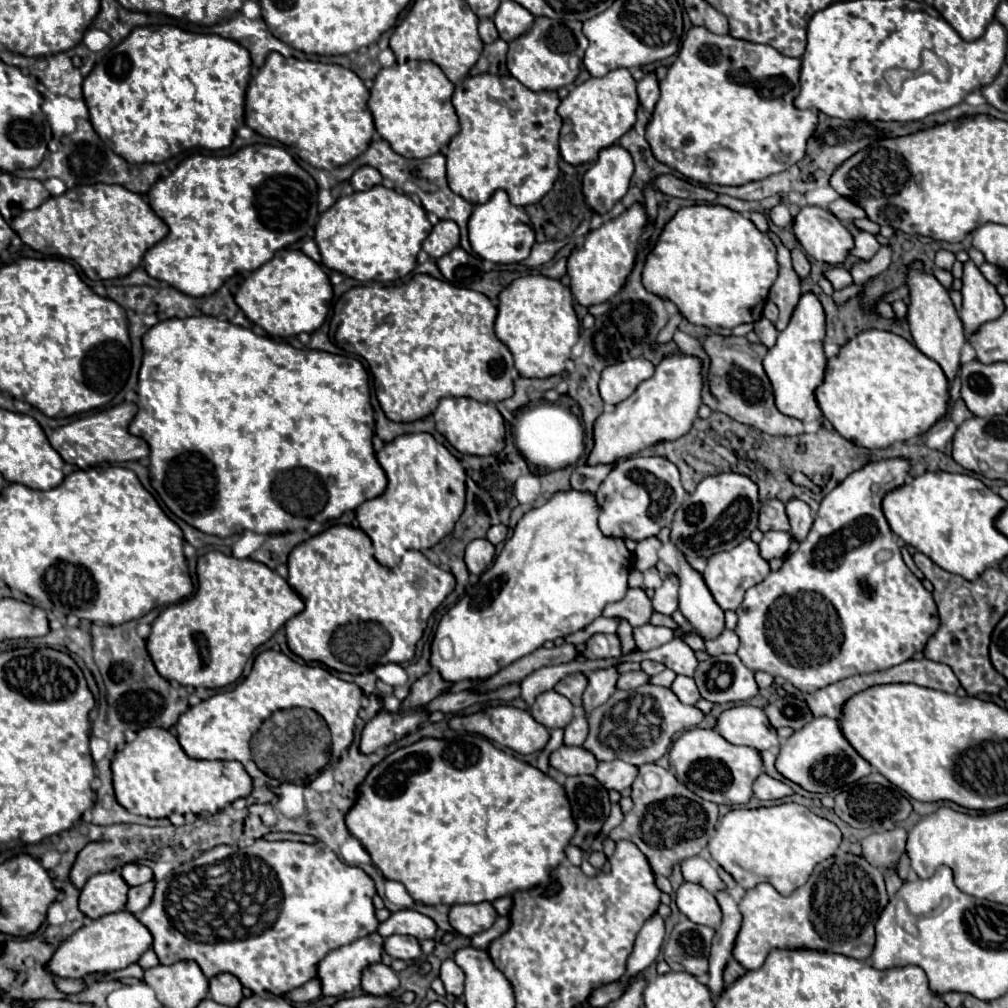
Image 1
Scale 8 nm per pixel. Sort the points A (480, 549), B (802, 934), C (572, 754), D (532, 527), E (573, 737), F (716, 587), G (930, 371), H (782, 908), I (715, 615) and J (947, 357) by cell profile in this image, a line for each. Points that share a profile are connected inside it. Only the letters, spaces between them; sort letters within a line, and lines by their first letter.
A
B H
C
D
E
F
G
I
J

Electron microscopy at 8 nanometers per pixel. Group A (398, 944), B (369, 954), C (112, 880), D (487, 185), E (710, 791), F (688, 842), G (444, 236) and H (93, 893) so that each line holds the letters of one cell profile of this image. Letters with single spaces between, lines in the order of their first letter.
A
B
C H
D
E
F
G

